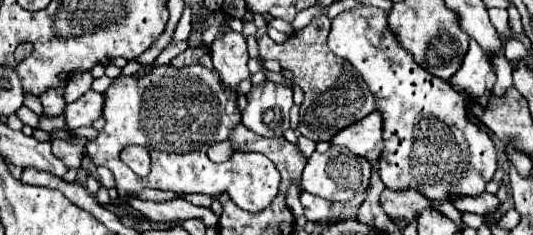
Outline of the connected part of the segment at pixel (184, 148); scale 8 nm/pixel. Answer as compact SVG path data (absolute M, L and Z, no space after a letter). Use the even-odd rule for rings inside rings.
M200 64L182 70L158 66L144 80L118 76L104 92L104 98L102 116L106 118L106 126L100 130L96 140L86 144L86 152L96 166L106 166L114 174L120 196L138 194L146 188L208 196L228 192L236 206L252 214L268 208L278 196L280 172L266 156L236 150L226 162L216 164L206 154L212 144L228 140L232 130L240 124L236 96L220 88L216 70L208 70ZM126 144L140 144L148 148L152 156L152 170L146 178L132 174L132 170L120 160L120 148Z

